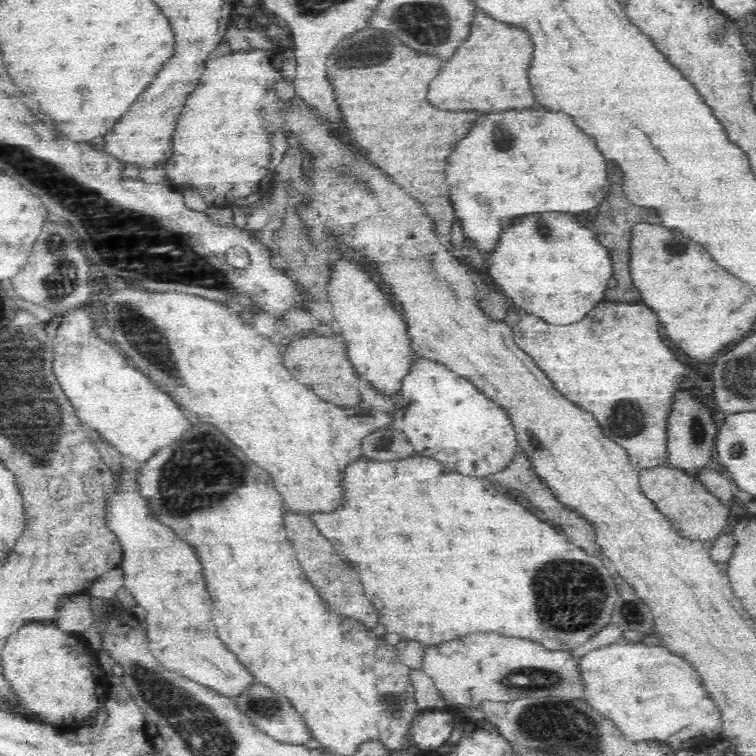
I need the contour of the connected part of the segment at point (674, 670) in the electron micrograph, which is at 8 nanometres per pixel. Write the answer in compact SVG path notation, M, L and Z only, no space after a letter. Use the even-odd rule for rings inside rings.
M620 638L604 648L594 648L578 661L586 705L614 722L626 740L659 741L672 750L717 753L732 749L728 738L720 736L718 708L706 696L698 674L686 660L670 654L662 646L646 646Z

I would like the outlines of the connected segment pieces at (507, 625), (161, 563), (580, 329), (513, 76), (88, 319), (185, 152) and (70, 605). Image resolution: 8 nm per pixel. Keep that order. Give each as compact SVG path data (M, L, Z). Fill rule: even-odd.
M420 454L384 462L374 462L361 457L348 464L344 476L346 478L342 485L346 484L346 504L338 508L340 512L315 513L311 517L322 528L322 534L334 544L334 548L344 560L360 564L358 574L362 578L366 596L374 604L376 612L380 612L379 623L385 626L387 632L399 634L404 641L414 640L428 647L444 641L464 638L472 632L498 632L504 636L531 640L541 644L546 650L571 651L588 643L588 640L612 622L612 612L620 594L618 594L618 586L614 584L612 572L604 566L602 558L586 554L582 548L570 544L566 540L566 535L558 528L538 520L522 504L516 504L512 498L496 492L488 480L486 484L482 484L482 480L462 480L462 478L458 480L458 476L454 474L444 476L442 468L434 464L433 458L426 458Z
M128 466L114 474L113 493L105 498L105 519L122 546L120 568L124 572L124 587L148 614L143 624L147 647L167 672L176 670L222 696L237 697L252 686L252 676L216 634L212 620L214 602L206 588L208 582L202 574L198 553L170 525L158 520L148 497L140 491L138 478L140 474L128 470Z
M598 302L576 324L554 326L538 316L524 316L512 329L516 344L534 358L556 390L592 412L605 435L627 450L636 471L667 465L666 408L686 368L660 338L650 308Z
M476 12L468 40L430 82L428 102L442 110L472 108L480 112L500 112L532 106L532 92L526 72L530 66L532 48L534 44L528 32L520 30L518 26L498 22L484 12Z
M72 308L70 312L53 318L52 322L47 322L46 330L54 344L54 372L58 372L58 380L82 422L100 430L106 436L104 439L120 448L120 452L134 452L134 460L138 462L150 460L158 450L178 442L192 428L190 420L168 394L158 390L154 382L140 370L136 372L134 368L128 368L124 364L126 356L114 350L114 344L98 336L90 310Z
M252 48L250 52L240 50L228 55L210 58L206 62L206 76L202 76L200 86L188 96L186 108L180 116L180 124L174 132L174 156L170 158L170 164L166 166L168 180L172 180L180 190L184 190L184 184L191 186L204 198L206 207L226 208L232 207L240 198L258 192L253 187L258 187L270 172L270 144L264 130L264 124L260 120L260 100L272 82L282 76L282 49L274 48L272 52Z
M88 590L68 598L68 602L57 610L55 625L64 633L82 634L94 624L94 611L89 604Z

